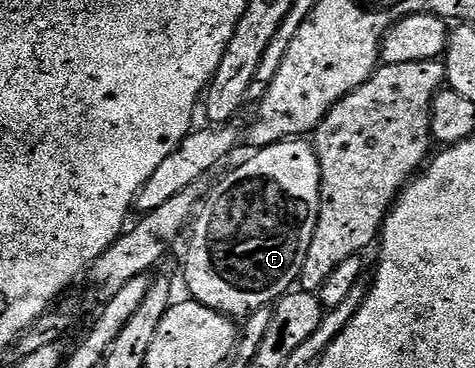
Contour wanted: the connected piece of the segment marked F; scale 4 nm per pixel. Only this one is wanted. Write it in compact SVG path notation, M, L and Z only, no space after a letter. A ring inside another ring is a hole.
M308 139L280 140L277 144L256 149L252 155L234 172L227 173L214 186L210 196L208 193L204 197L203 207L196 213L192 225L194 252L185 256L188 295L230 318L245 318L257 308L272 305L300 281L321 205L321 167L317 152Z

